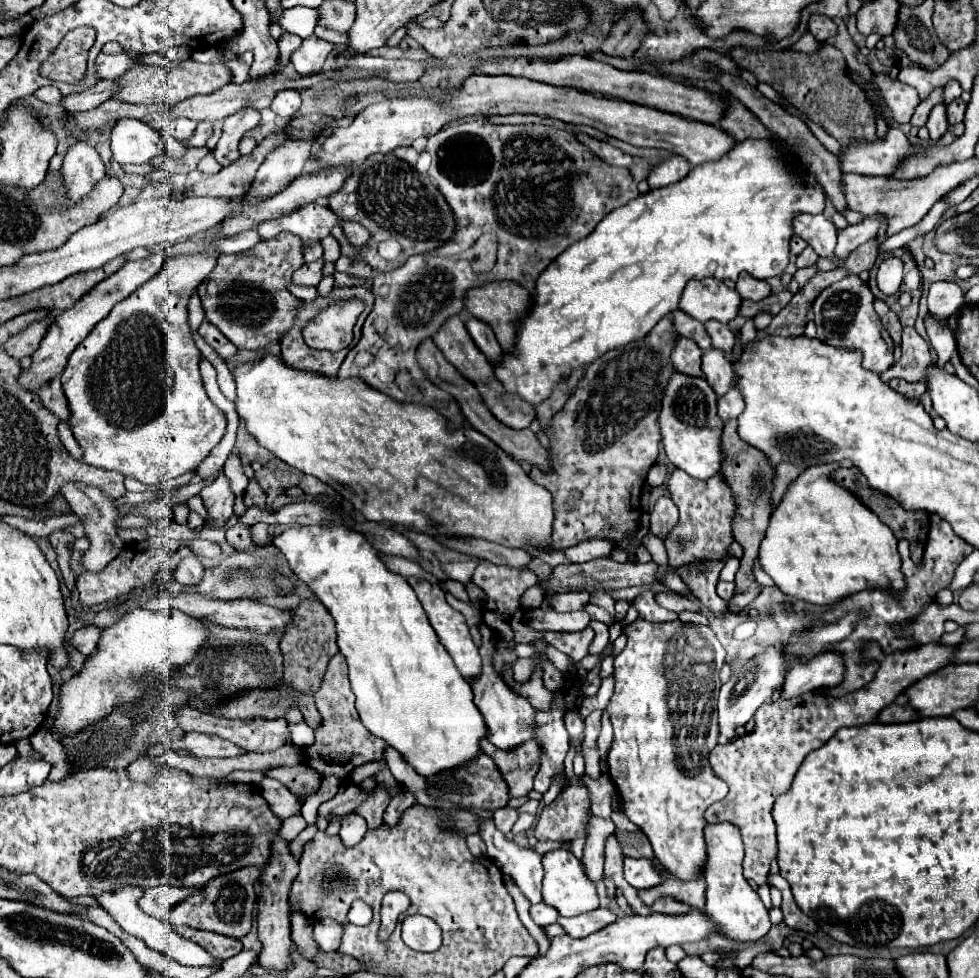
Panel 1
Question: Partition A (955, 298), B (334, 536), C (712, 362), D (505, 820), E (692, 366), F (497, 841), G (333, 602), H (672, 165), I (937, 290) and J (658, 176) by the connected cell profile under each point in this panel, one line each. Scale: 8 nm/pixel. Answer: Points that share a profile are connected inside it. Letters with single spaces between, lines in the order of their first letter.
A I
B G
C
D
E
F
H J

